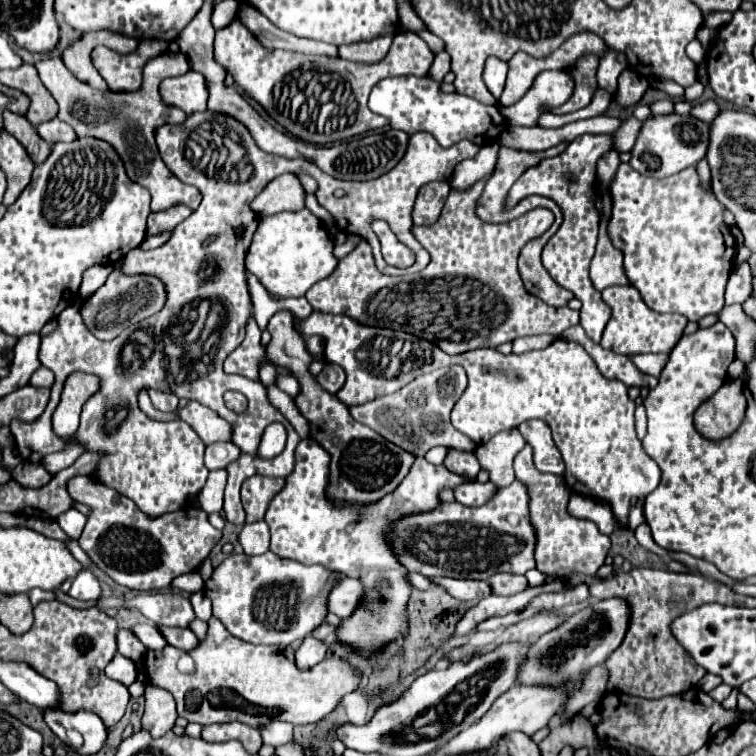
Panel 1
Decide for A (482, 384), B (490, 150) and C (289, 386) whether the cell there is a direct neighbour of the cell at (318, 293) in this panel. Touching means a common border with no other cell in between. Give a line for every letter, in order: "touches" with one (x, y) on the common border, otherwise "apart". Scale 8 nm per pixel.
A: touches (474, 349)
B: touches (471, 184)
C: apart

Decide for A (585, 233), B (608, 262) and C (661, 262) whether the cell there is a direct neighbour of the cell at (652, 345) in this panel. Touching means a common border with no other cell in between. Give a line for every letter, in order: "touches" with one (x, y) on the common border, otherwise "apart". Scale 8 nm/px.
A: touches (608, 318)
B: touches (615, 285)
C: touches (653, 309)

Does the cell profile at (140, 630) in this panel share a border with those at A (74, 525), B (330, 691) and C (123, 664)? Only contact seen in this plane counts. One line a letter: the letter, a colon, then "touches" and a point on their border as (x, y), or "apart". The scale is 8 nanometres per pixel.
A: apart
B: touches (158, 649)
C: apart

